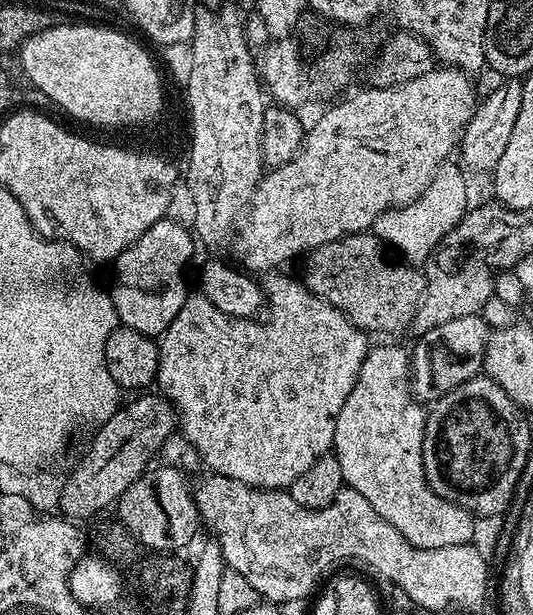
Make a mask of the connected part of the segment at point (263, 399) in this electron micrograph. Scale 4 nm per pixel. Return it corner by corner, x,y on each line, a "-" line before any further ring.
273,274
268,277
269,281
264,281
263,291
267,297
267,313
269,312
269,317
260,324
260,319
250,318
247,320
241,320
238,316
228,316
223,314
223,310
215,310
215,306
211,306
211,302
207,302
207,298
200,294
189,294
185,297
185,305
183,310
179,310
179,314
175,314
175,322
171,322
171,326
167,326
165,335
160,337
159,347
161,353
159,354
159,370
157,371
157,378
155,381
156,387
158,388
160,395
164,396
165,399
171,401
173,404
173,409
177,411
177,422
179,425
180,435
185,435
185,440
194,448
195,451
201,455
201,460
206,464
208,471
210,473
226,476
232,480
238,480
243,482
247,486
252,488
276,488
278,490
288,490
288,488
295,482
295,478
299,478
306,470
311,470
311,466
315,466
315,462
319,462
319,458
330,455
331,449
333,447
333,439
335,438
335,422
339,418
339,410
343,410
343,402
347,402
347,394
351,394
351,386
355,386
355,382
359,378
359,370
363,366
365,361
365,356
368,354
371,347
370,337
366,333
362,332
360,328
357,328
353,323
351,323
344,314
338,310
335,306
331,306
331,302
327,302
321,296
317,296
313,291
309,289
308,286
304,284
300,279
297,280
293,276
277,276
281,274

